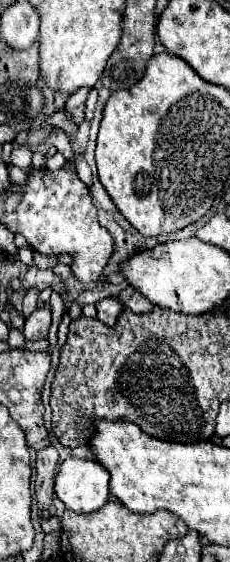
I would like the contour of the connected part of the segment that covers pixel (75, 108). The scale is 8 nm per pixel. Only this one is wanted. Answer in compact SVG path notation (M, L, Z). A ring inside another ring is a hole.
M83 87L83 89L75 91L75 93L69 97L67 105L65 105L65 109L73 115L73 121L75 121L75 123L81 123L81 121L85 119L85 101L87 101L89 91L91 91L89 87Z

